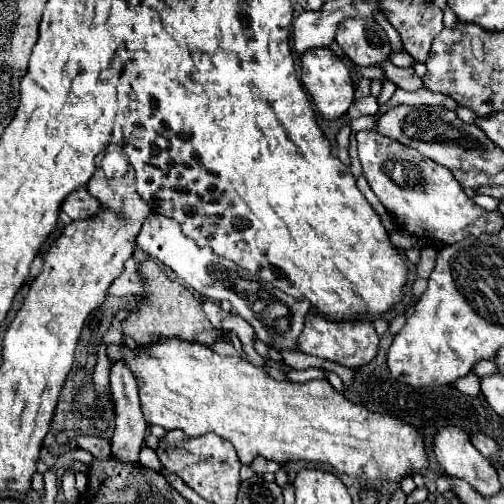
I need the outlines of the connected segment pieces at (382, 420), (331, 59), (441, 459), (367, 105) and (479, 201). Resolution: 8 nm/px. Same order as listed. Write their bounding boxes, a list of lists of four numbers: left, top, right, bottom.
[[107,337,427,481],[301,47,355,119],[433,427,501,495],[355,95,379,115],[473,193,499,211]]

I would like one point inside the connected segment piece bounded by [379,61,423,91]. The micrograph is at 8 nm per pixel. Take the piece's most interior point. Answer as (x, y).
(405, 78)

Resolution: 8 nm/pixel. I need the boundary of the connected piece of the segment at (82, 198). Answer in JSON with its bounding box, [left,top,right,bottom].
[61,187,99,219]

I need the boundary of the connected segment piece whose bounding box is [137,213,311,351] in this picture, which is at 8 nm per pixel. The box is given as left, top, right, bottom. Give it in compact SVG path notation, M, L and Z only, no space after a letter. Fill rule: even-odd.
M151 213L145 219L145 225L141 227L141 233L137 235L137 245L145 253L149 253L157 261L161 261L163 265L171 267L173 273L187 287L197 291L201 297L213 299L213 301L223 301L223 299L231 301L233 313L247 319L253 325L255 335L263 343L269 343L275 349L297 351L295 341L303 329L303 317L311 307L309 301L291 299L287 293L281 293L281 289L273 287L267 281L261 281L261 277L249 273L247 269L239 269L233 261L227 261L227 259L215 255L209 247L197 249L197 245L193 245L193 241L189 241L189 237L185 237L181 233L181 227L177 223L169 221L167 217L161 217L159 213ZM273 311L277 311L275 325L273 325Z

